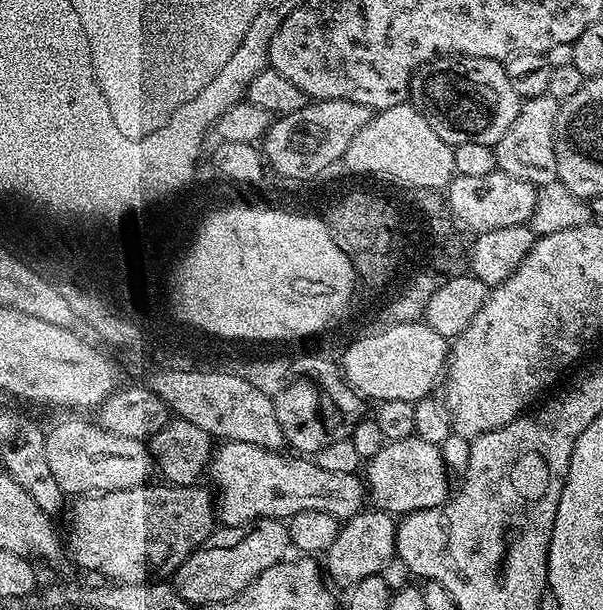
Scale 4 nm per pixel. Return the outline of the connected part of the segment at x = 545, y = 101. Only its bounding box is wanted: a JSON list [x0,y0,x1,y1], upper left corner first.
[493,95,561,188]

